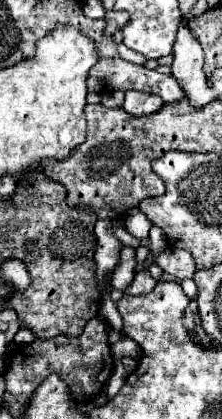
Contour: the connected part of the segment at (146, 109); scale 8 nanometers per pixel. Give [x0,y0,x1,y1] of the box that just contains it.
[122,91,162,115]

